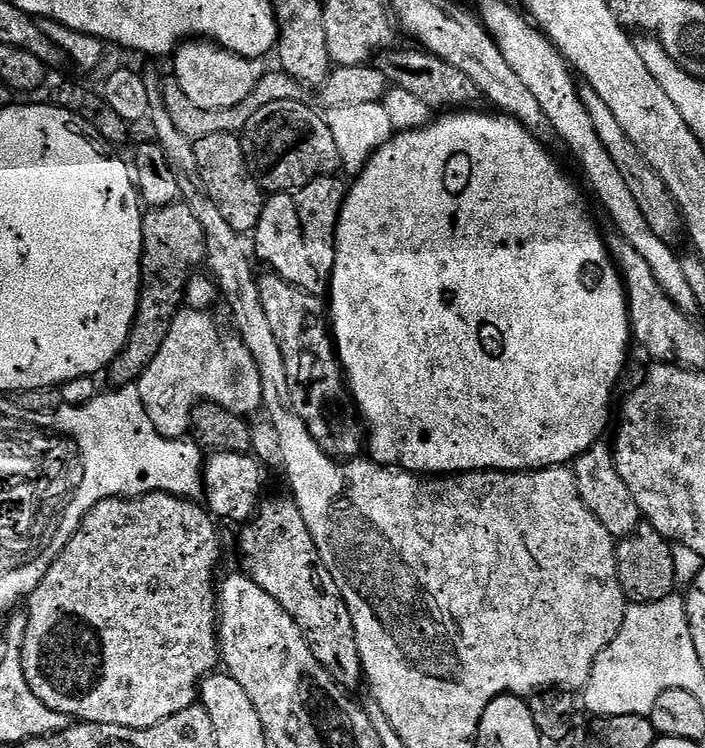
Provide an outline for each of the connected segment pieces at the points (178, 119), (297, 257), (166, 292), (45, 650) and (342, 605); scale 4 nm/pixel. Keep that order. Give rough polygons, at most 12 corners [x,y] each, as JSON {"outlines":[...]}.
{"outlines":[[[285,72],[257,79],[250,98],[211,112],[180,88],[164,88],[164,105],[188,140],[243,133],[270,102],[303,101],[305,89]],[[323,176],[264,201],[254,256],[329,295],[346,184]],[[183,202],[144,212],[140,301],[110,365],[136,384],[206,260]],[[106,499],[28,597],[49,712],[153,728],[219,665],[215,519]],[[284,496],[241,527],[243,571],[361,687],[350,610]]]}

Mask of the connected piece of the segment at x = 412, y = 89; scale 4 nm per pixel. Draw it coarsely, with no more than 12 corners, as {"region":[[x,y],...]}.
{"region":[[415,47],[381,51],[389,85],[433,110],[464,110],[478,86]]}

